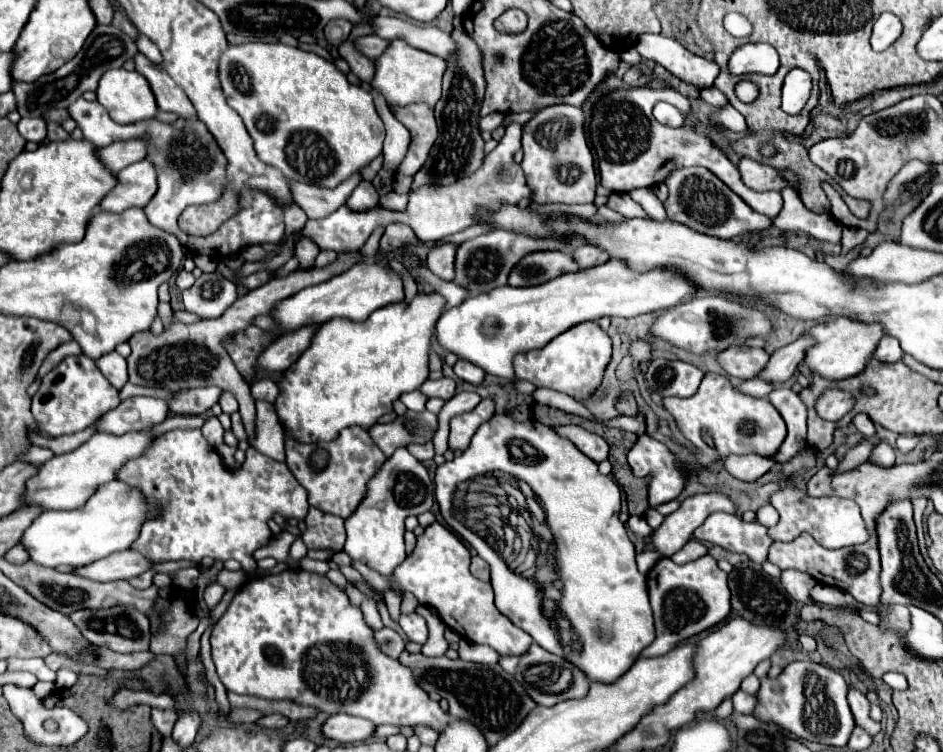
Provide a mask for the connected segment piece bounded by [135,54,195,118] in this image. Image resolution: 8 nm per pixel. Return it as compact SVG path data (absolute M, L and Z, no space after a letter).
M143 54L135 56L135 64L137 64L137 72L143 74L147 78L147 82L151 84L159 110L175 112L183 118L195 116L195 108L189 102L189 98L185 96L185 92L181 90L181 86L177 86L177 82L159 64L153 64Z

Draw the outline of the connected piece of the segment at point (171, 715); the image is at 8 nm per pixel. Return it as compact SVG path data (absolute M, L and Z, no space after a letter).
M151 708L151 720L155 724L155 728L161 732L161 736L171 736L173 726L177 722L177 710L173 708Z

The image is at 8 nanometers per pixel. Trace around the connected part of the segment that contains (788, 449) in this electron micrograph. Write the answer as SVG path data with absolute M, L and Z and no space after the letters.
M775 388L767 396L767 400L779 410L787 424L787 438L781 444L774 458L777 462L786 462L795 456L795 450L805 448L805 438L807 438L807 410L805 404L799 400L797 392L785 390L785 388Z

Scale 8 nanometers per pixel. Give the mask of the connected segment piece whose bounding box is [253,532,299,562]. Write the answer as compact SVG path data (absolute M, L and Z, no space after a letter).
M281 532L281 534L273 536L271 542L269 542L265 548L259 548L259 550L253 554L253 558L255 558L255 560L261 560L261 558L267 558L267 556L273 556L275 560L285 562L285 560L289 558L289 546L291 546L298 537L299 536L293 535L291 532Z

